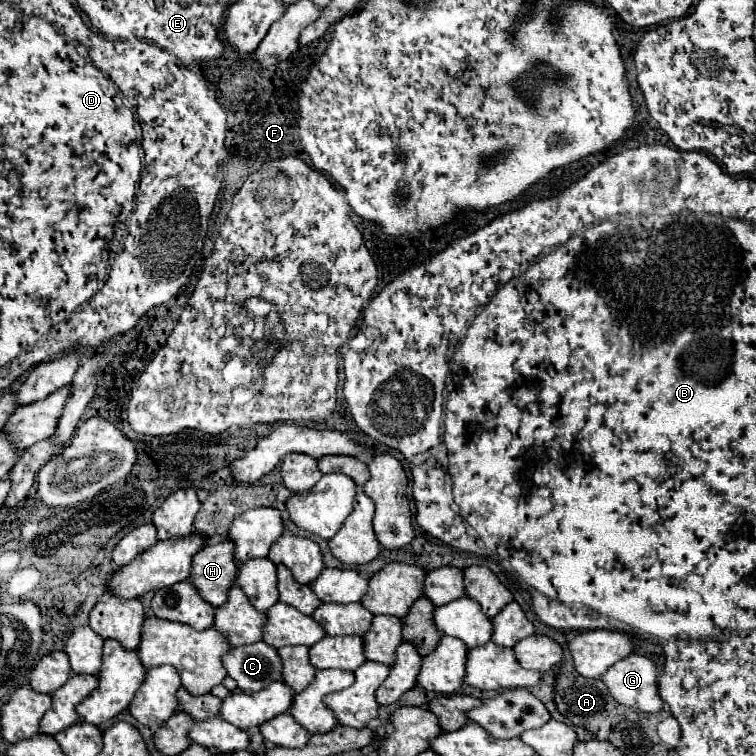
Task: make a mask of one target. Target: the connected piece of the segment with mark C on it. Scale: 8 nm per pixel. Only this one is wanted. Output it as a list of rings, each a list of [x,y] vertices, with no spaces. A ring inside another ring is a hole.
[[[264,642],[230,648],[222,656],[222,664],[244,692],[256,692],[280,678],[280,656]]]

